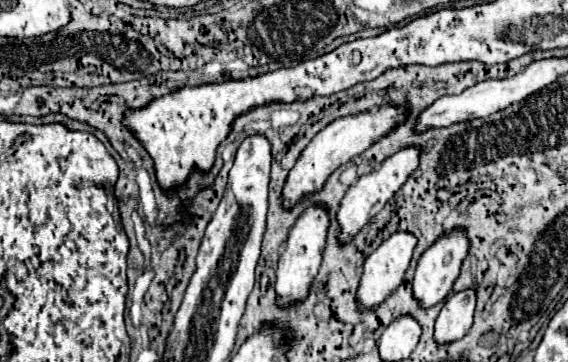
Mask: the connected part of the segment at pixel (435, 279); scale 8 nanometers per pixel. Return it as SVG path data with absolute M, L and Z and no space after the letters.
M456 229L456 231L450 231L444 237L440 237L420 257L418 267L416 267L416 275L414 275L414 283L412 283L412 295L414 295L414 299L418 301L418 305L422 309L430 309L430 307L434 307L436 303L440 303L440 301L444 301L448 297L466 255L468 255L468 239L466 239L462 229Z

